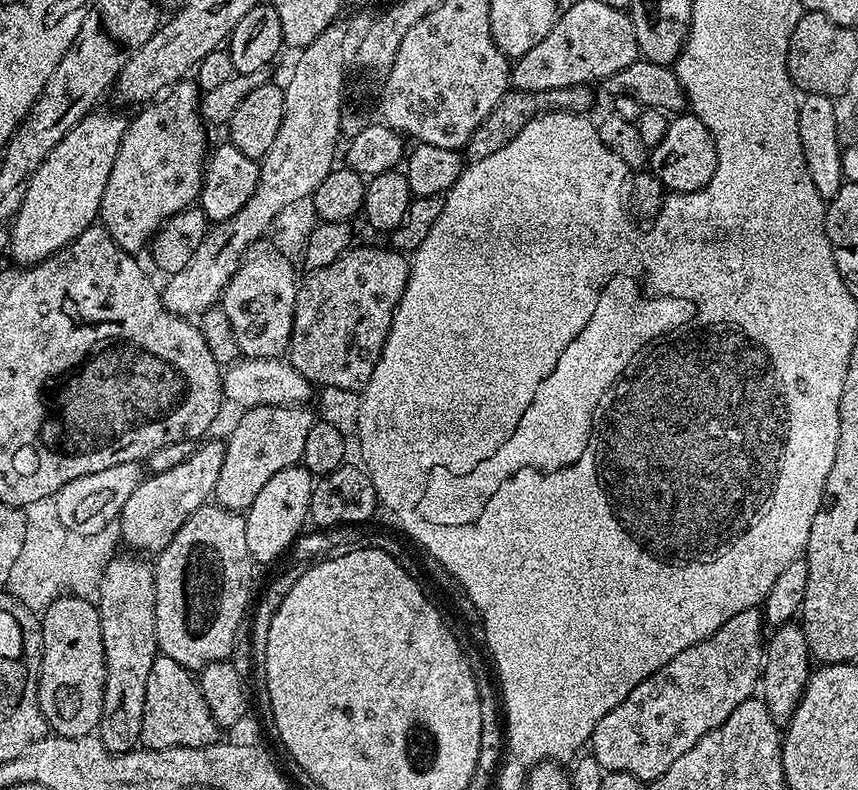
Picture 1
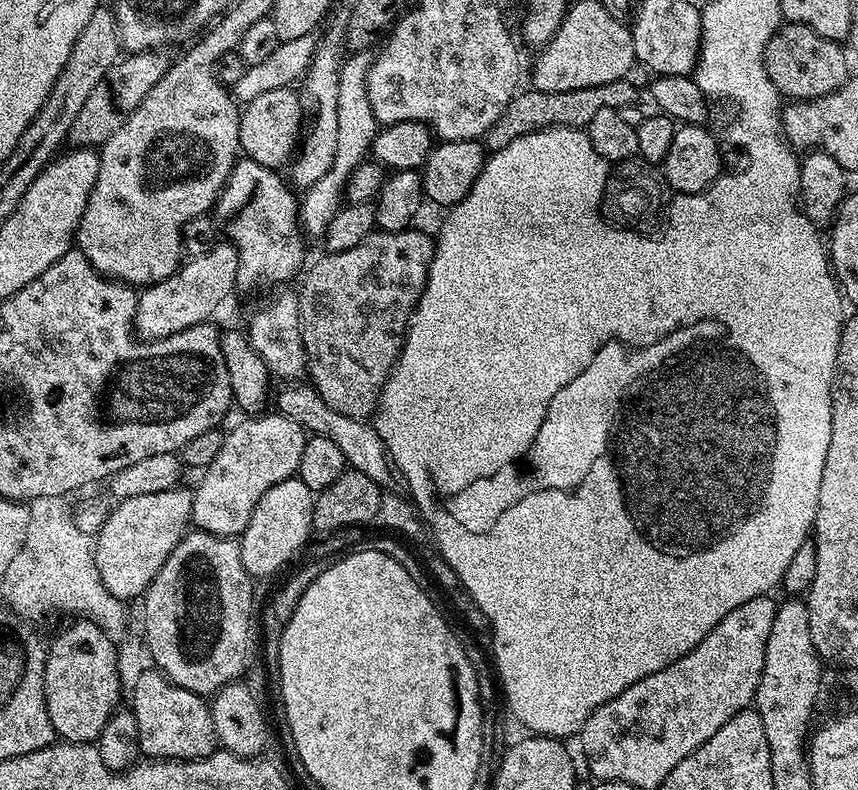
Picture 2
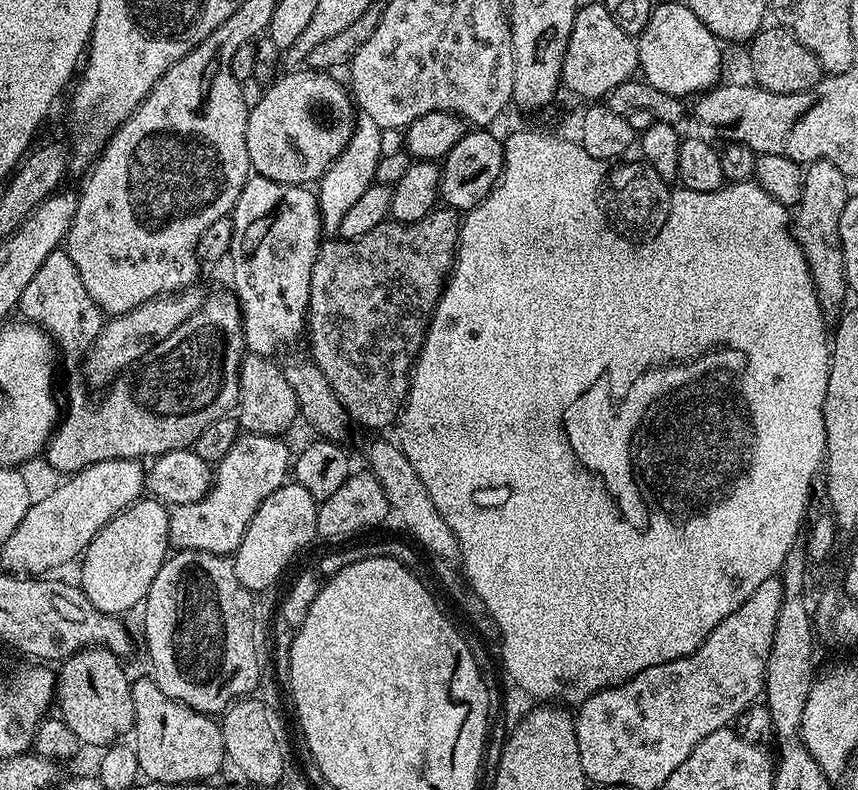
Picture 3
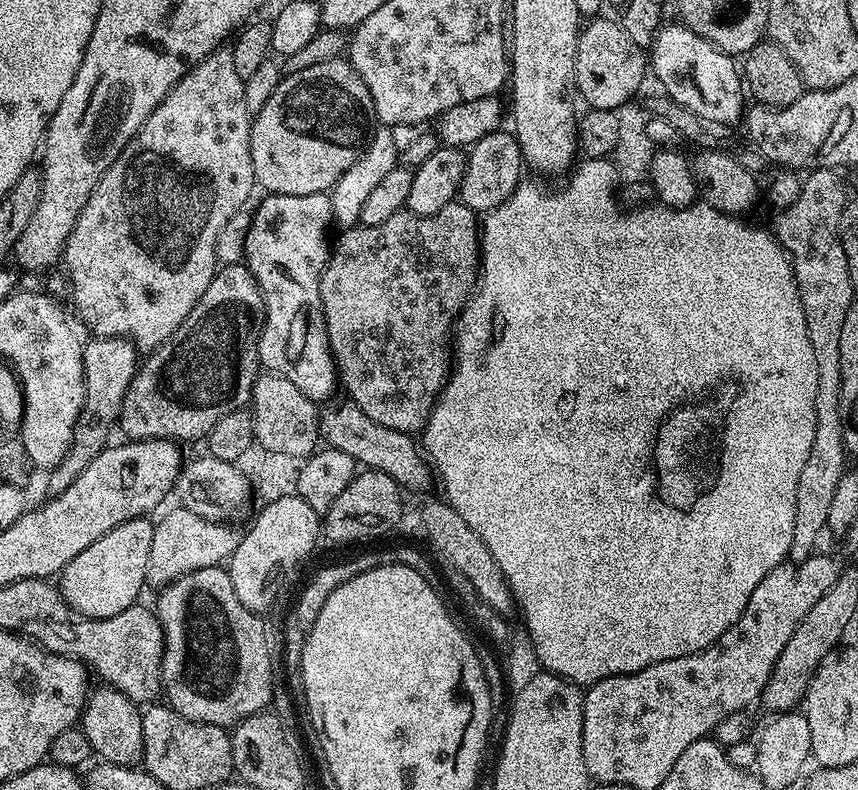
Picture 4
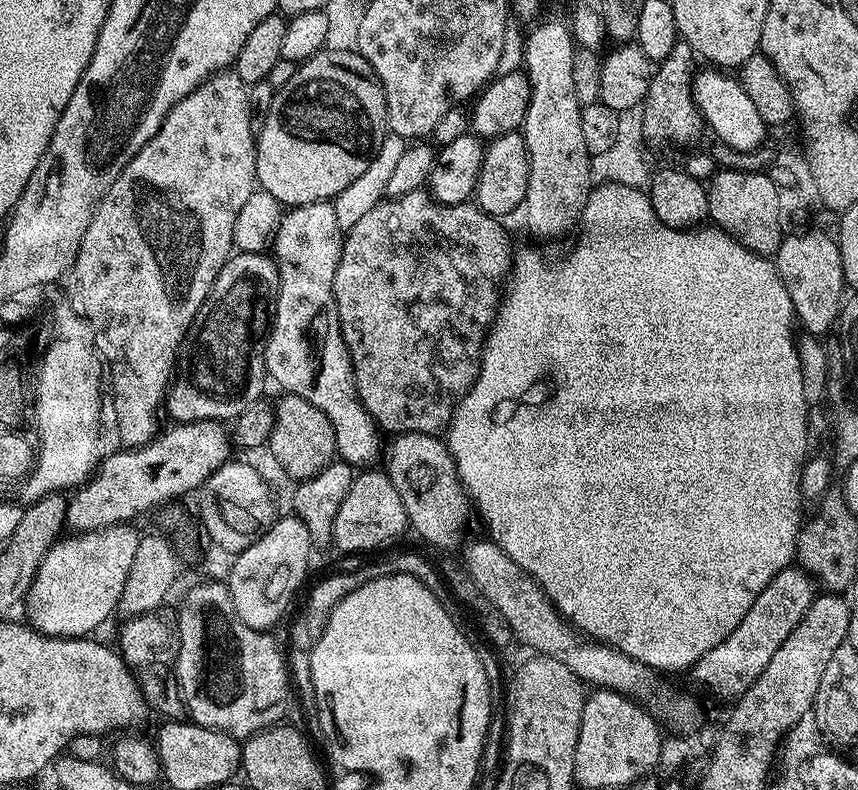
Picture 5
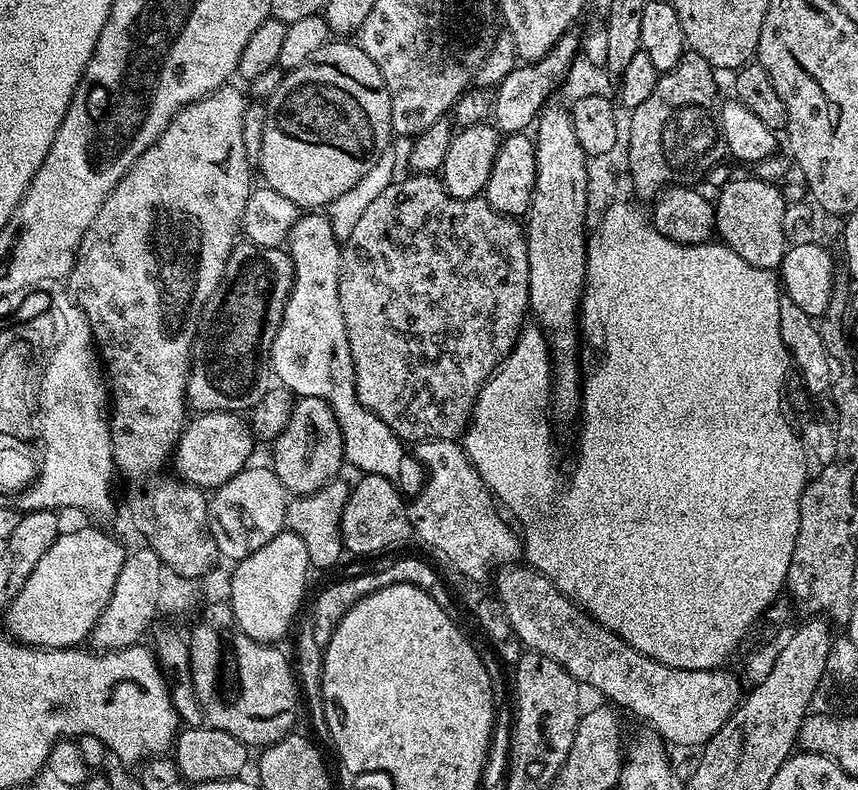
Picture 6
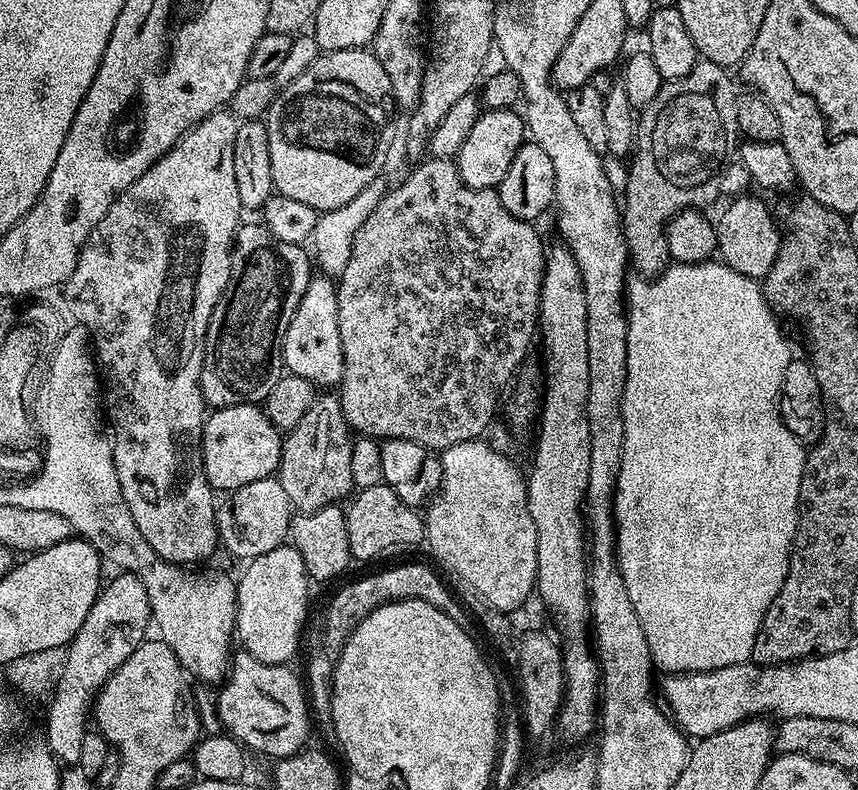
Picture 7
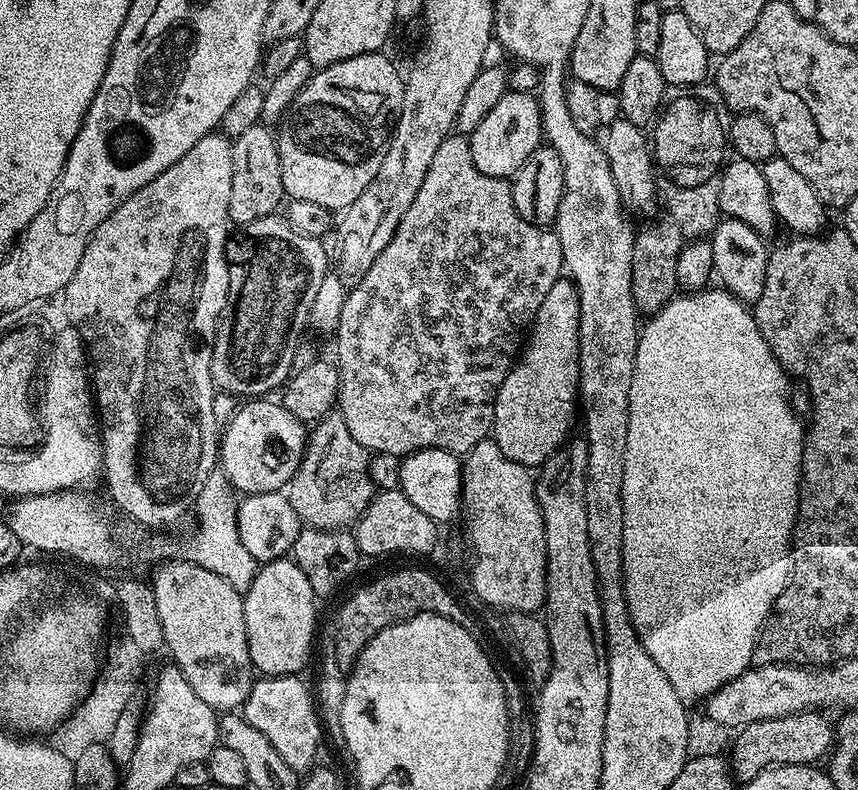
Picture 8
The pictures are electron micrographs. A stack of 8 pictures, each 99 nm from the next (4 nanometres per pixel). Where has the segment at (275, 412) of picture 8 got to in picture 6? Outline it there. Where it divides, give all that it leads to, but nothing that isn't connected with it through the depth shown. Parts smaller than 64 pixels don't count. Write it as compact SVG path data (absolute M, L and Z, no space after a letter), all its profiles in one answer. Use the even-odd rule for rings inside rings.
M201 412L193 417L185 423L176 441L174 472L179 479L201 490L215 490L249 467L254 445L252 430L249 421L235 412Z

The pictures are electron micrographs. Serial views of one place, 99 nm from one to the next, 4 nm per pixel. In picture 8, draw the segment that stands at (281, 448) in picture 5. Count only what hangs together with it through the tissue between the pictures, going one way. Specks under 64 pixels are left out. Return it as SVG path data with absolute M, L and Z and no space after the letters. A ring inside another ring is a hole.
M333 410L311 425L304 445L304 457L286 486L286 495L301 525L309 528L348 530L359 520L374 495L368 473L370 453L346 430L339 410Z

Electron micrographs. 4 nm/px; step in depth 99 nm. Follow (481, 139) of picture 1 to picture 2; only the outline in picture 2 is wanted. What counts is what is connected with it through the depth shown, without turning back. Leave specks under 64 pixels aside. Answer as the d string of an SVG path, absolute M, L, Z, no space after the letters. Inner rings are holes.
M626 78L603 83L602 86L583 87L581 90L548 92L532 88L527 91L521 91L513 96L506 110L499 116L498 122L485 133L484 144L489 151L497 152L503 146L514 142L514 139L524 137L528 133L540 132L542 129L586 128L599 110L622 109L639 101L637 90Z

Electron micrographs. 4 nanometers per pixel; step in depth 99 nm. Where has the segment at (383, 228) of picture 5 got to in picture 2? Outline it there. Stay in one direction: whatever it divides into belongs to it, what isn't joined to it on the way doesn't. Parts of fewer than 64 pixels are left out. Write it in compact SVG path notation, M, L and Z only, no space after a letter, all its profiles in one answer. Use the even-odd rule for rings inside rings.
M409 226L403 232L382 232L373 230L358 246L353 246L351 250L341 252L328 252L324 257L309 270L305 271L304 285L298 288L300 298L300 329L302 330L302 342L308 355L308 376L316 393L330 406L330 410L338 410L338 414L346 414L346 418L355 420L368 420L375 413L376 405L380 398L380 392L384 389L384 383L388 381L388 375L396 366L396 361L400 359L400 352L404 348L404 334L408 327L408 321L412 319L412 313L416 310L416 304L420 301L420 295L424 293L424 287L428 281L428 271L432 265L432 254L434 251L434 240L430 235L419 232L416 226Z

